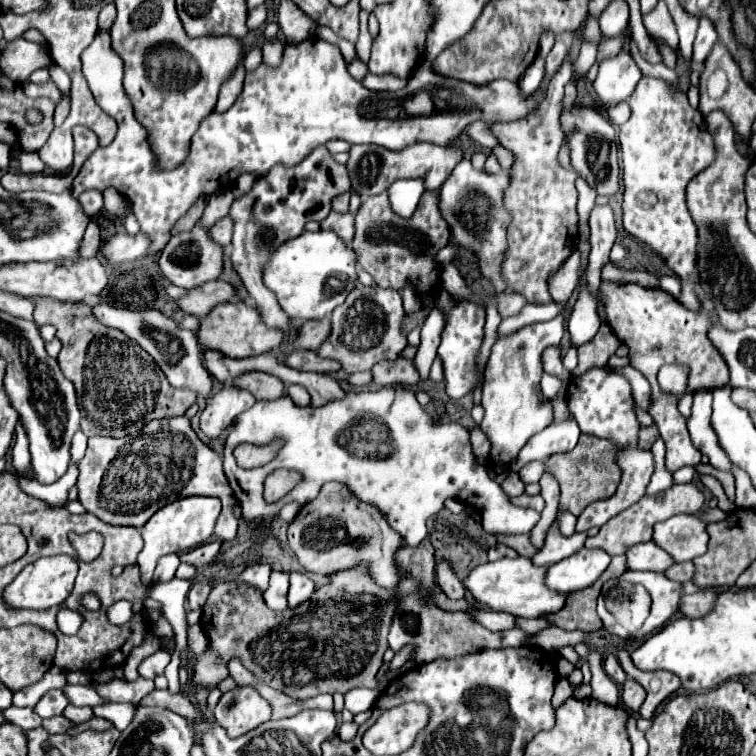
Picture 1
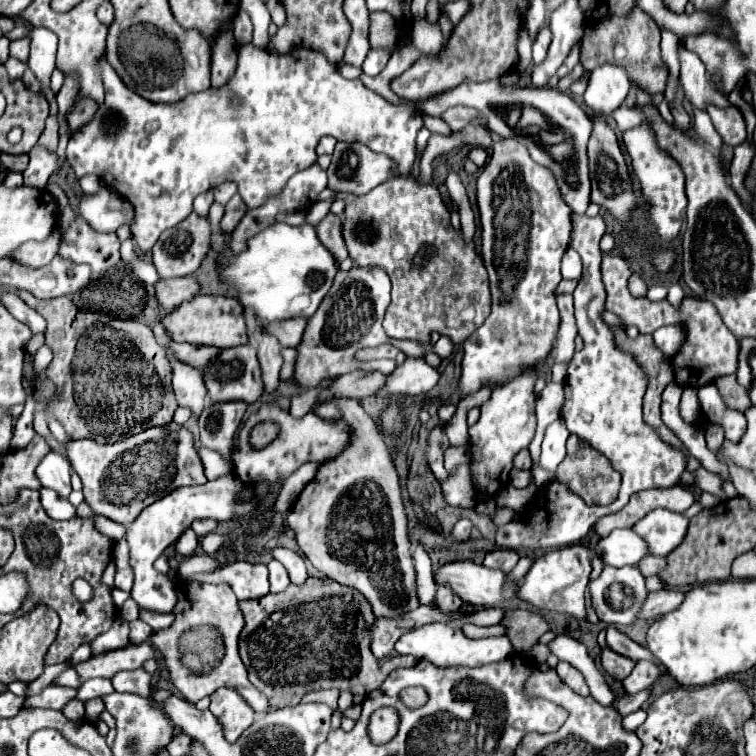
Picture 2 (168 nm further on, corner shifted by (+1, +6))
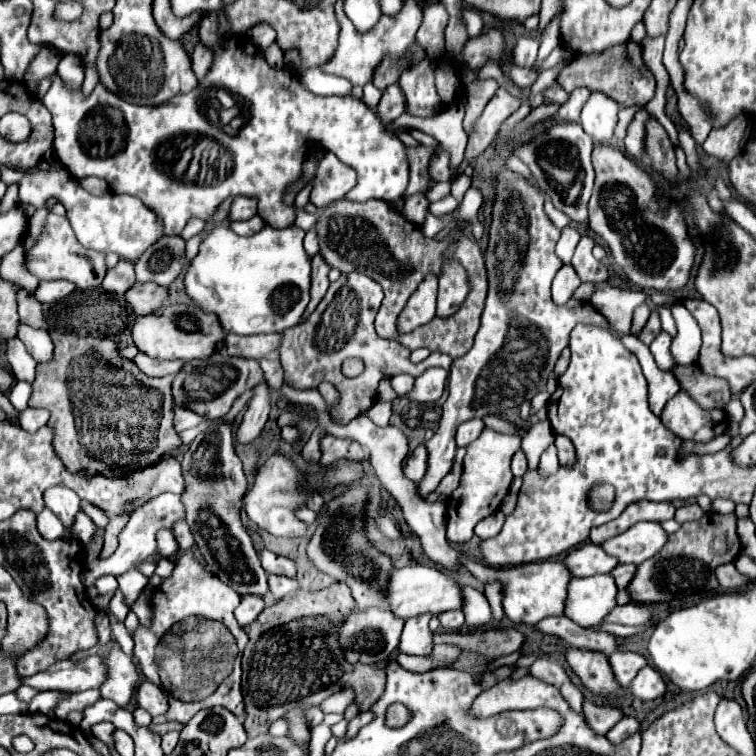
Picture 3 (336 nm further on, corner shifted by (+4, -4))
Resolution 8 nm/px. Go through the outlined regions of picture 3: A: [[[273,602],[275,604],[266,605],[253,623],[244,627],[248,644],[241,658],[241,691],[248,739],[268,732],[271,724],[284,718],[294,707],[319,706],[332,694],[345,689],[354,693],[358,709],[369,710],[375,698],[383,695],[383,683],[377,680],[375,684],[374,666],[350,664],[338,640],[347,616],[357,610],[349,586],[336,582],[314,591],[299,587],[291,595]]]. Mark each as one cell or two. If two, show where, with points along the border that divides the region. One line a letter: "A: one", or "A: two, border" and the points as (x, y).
A: one

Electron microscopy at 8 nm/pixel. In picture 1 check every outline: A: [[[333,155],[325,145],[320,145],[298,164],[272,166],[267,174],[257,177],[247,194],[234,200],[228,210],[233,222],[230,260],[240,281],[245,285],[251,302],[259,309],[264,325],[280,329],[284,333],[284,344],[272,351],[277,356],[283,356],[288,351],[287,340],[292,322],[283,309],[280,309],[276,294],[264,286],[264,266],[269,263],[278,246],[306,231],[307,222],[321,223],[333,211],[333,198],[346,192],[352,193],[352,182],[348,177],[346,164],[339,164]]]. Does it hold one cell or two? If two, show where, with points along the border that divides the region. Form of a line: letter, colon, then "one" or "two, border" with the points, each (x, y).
A: one

